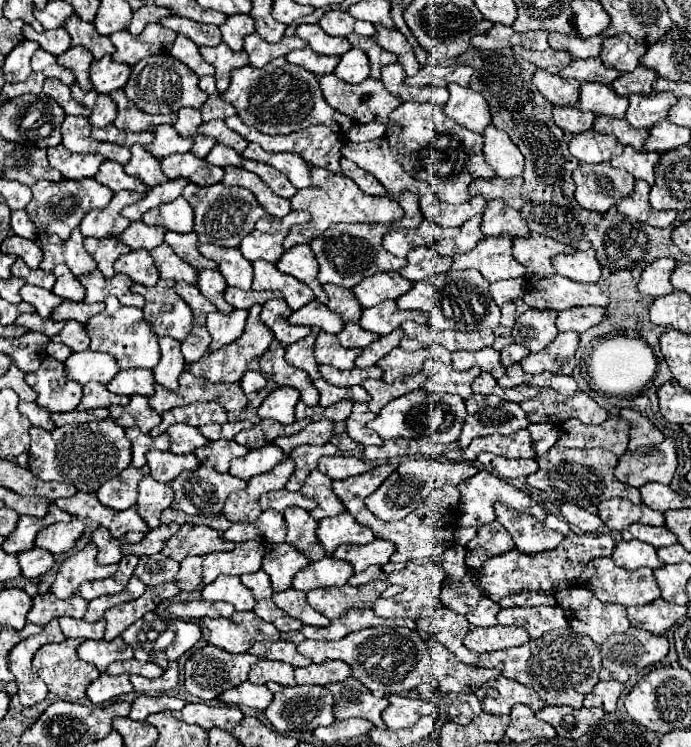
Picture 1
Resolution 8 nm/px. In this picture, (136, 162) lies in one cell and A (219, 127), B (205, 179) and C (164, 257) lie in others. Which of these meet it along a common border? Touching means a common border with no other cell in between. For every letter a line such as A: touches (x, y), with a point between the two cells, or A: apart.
A: apart
B: touches (162, 171)
C: apart

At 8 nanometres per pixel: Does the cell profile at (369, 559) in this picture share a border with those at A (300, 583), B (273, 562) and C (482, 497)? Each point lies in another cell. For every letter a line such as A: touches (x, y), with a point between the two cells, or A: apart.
A: touches (345, 561)
B: apart
C: apart

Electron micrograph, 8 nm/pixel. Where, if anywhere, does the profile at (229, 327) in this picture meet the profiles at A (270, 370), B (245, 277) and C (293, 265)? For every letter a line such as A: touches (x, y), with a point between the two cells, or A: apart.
A: apart
B: apart
C: apart

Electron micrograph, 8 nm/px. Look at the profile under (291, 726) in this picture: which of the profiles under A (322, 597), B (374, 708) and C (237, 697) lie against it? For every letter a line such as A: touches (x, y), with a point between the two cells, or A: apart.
A: apart
B: touches (333, 702)
C: touches (272, 696)

